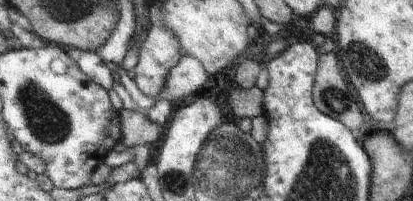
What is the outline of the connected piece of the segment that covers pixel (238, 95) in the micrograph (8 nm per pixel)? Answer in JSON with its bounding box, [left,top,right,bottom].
[228,86,265,120]

